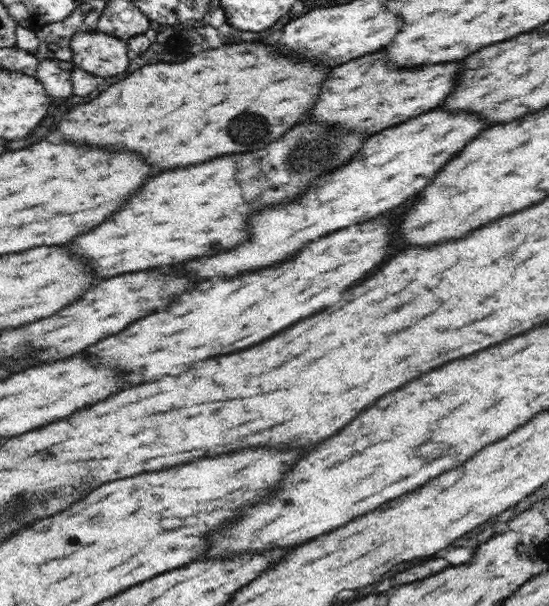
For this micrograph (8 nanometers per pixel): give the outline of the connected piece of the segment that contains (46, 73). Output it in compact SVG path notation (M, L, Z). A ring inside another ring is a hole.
M42 59L38 63L35 77L43 84L49 96L71 96L73 84L71 74L75 68L73 61Z

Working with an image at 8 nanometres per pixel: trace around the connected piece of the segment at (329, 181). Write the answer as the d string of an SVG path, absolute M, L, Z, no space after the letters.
M438 108L438 112L420 114L400 126L382 130L366 140L360 154L356 154L348 166L320 176L298 200L256 212L248 220L250 240L234 250L218 252L212 258L186 262L186 274L198 280L208 280L212 276L232 278L242 272L270 268L292 258L306 240L318 240L320 236L342 230L350 224L376 218L378 214L400 206L410 196L420 194L428 182L432 182L436 174L488 126L490 124L484 124L476 114L446 112Z

